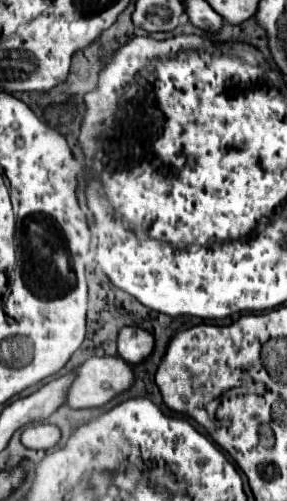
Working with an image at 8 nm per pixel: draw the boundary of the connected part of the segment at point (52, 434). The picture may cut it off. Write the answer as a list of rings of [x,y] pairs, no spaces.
[[[35,423],[23,429],[21,433],[21,443],[27,449],[51,449],[53,445],[57,445],[61,433],[55,425],[51,423]]]

